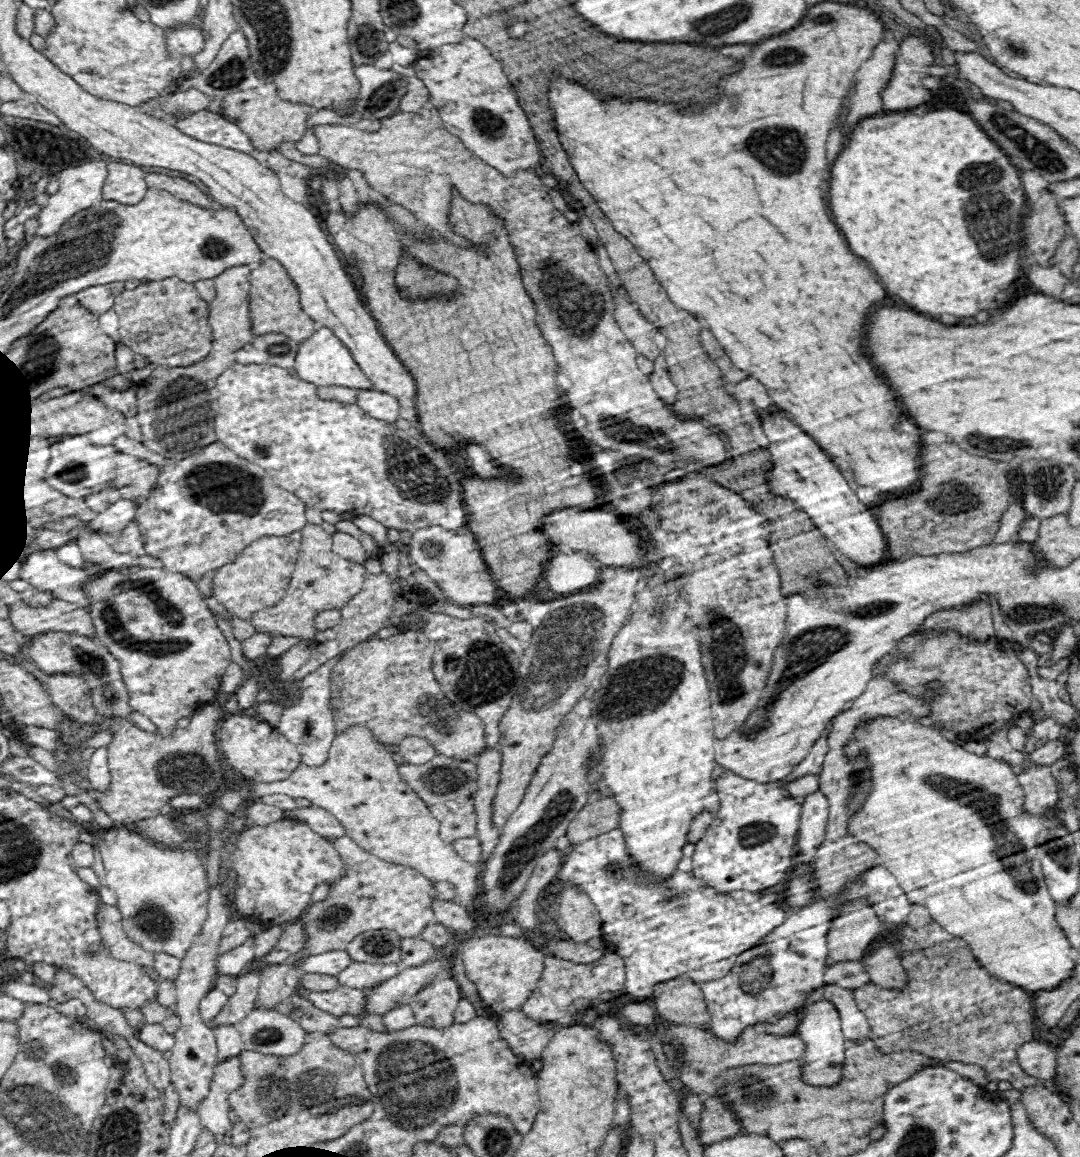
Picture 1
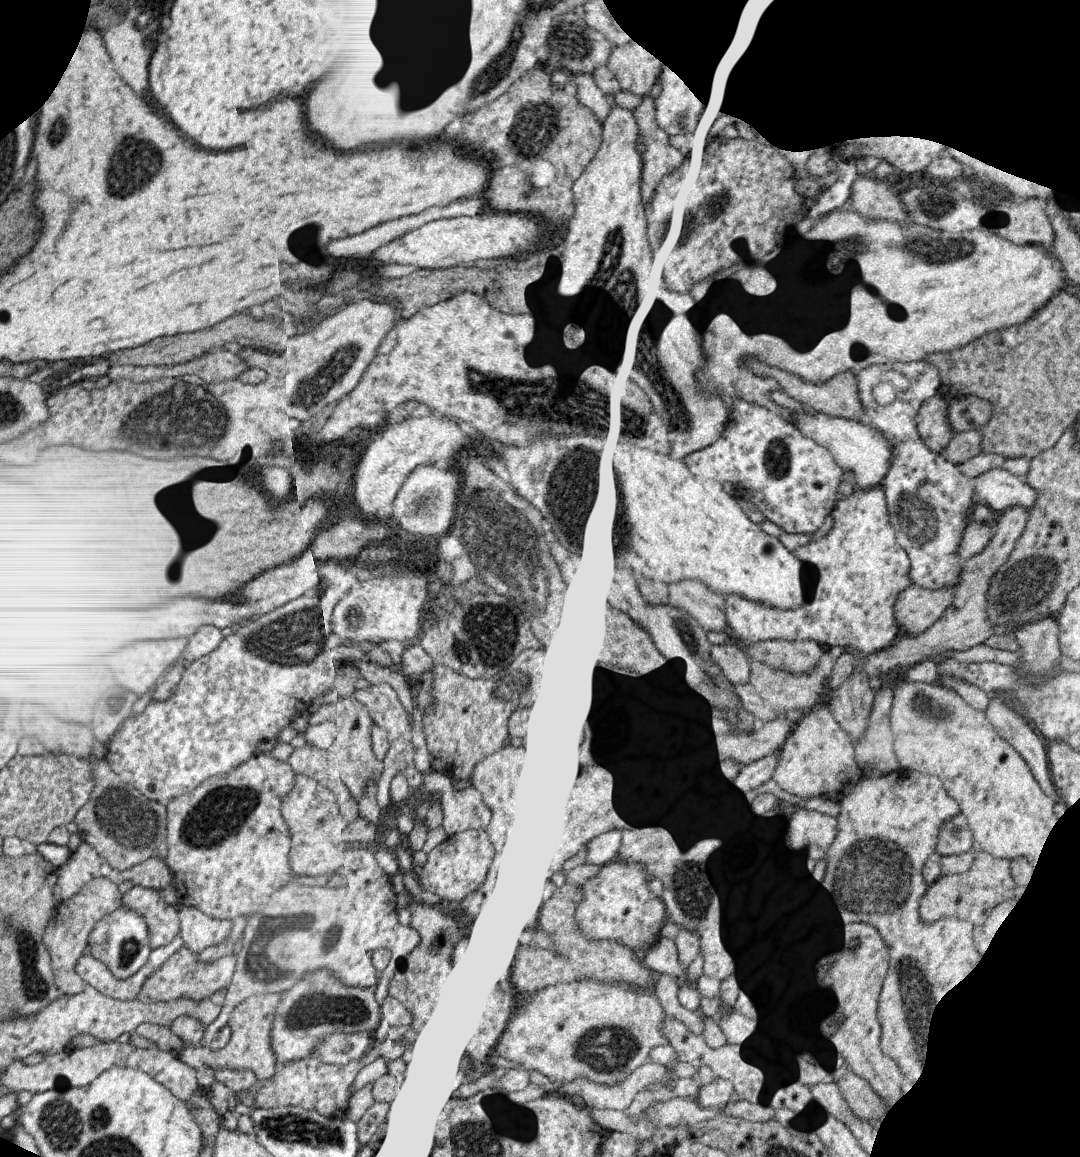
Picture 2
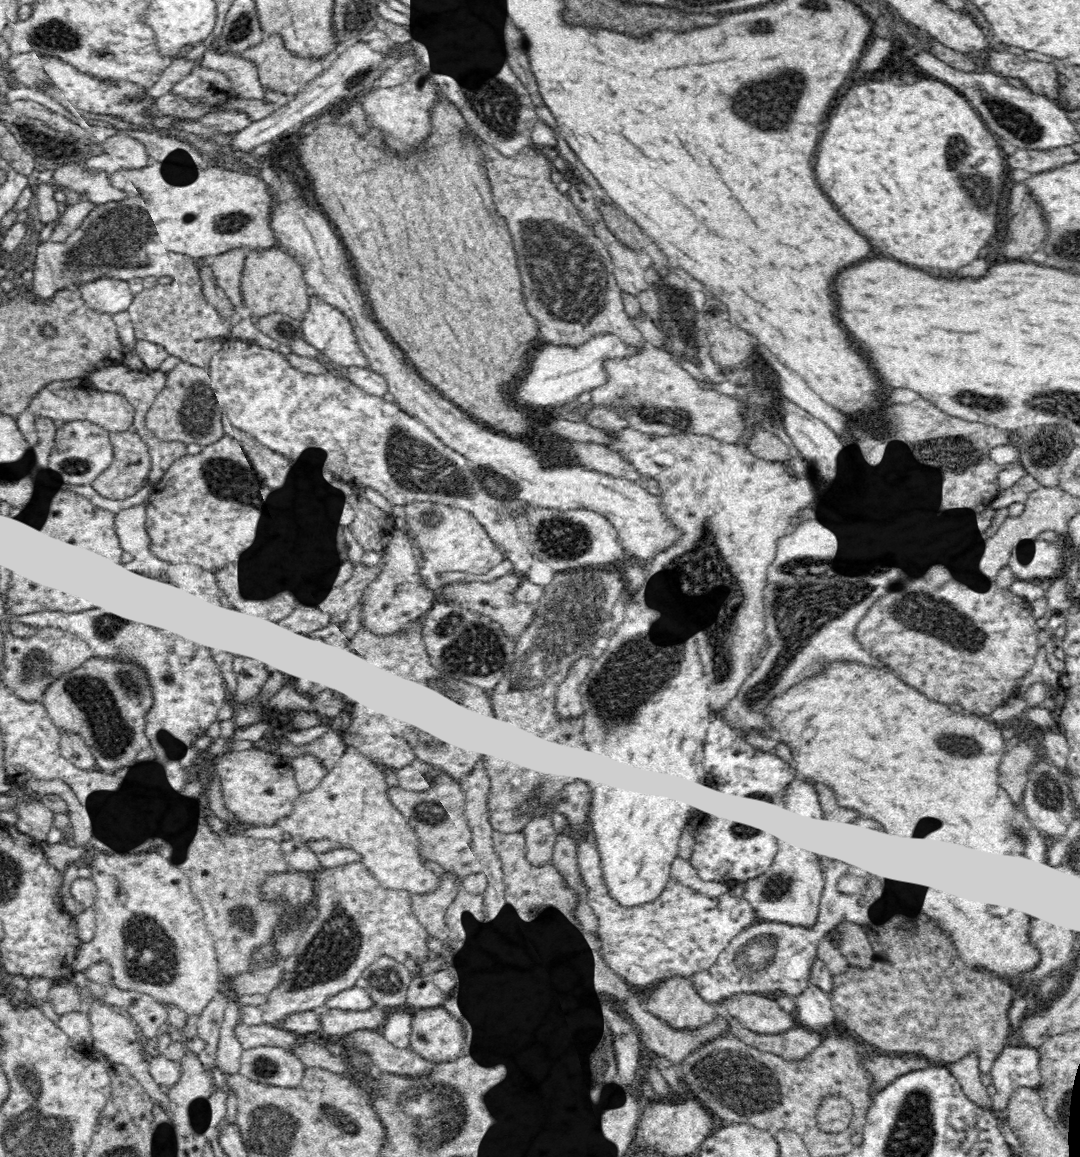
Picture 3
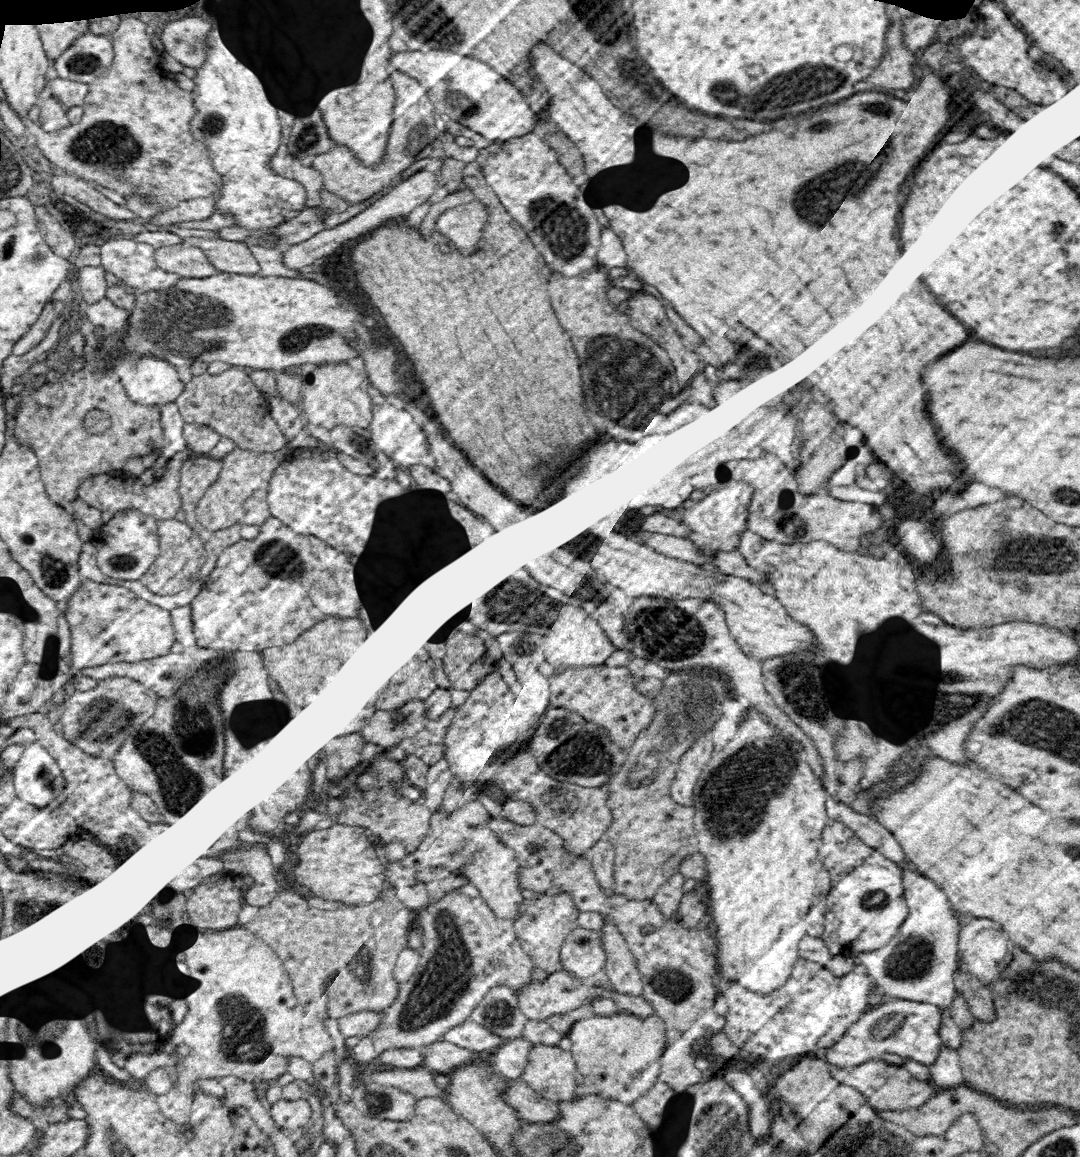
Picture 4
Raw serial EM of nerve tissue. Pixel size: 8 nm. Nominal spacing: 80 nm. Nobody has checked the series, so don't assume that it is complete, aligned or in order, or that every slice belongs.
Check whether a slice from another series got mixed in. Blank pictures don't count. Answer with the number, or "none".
none

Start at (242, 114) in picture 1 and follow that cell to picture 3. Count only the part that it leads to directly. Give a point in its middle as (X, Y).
(283, 70)

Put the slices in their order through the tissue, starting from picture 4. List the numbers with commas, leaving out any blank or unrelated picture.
4, 3, 2, 1

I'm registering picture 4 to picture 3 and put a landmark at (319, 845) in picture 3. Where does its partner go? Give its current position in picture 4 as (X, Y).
(430, 883)

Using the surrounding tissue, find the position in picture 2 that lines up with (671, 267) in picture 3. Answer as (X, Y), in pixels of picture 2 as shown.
(222, 324)

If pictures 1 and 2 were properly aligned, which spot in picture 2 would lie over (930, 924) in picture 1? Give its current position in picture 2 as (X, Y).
(961, 353)

